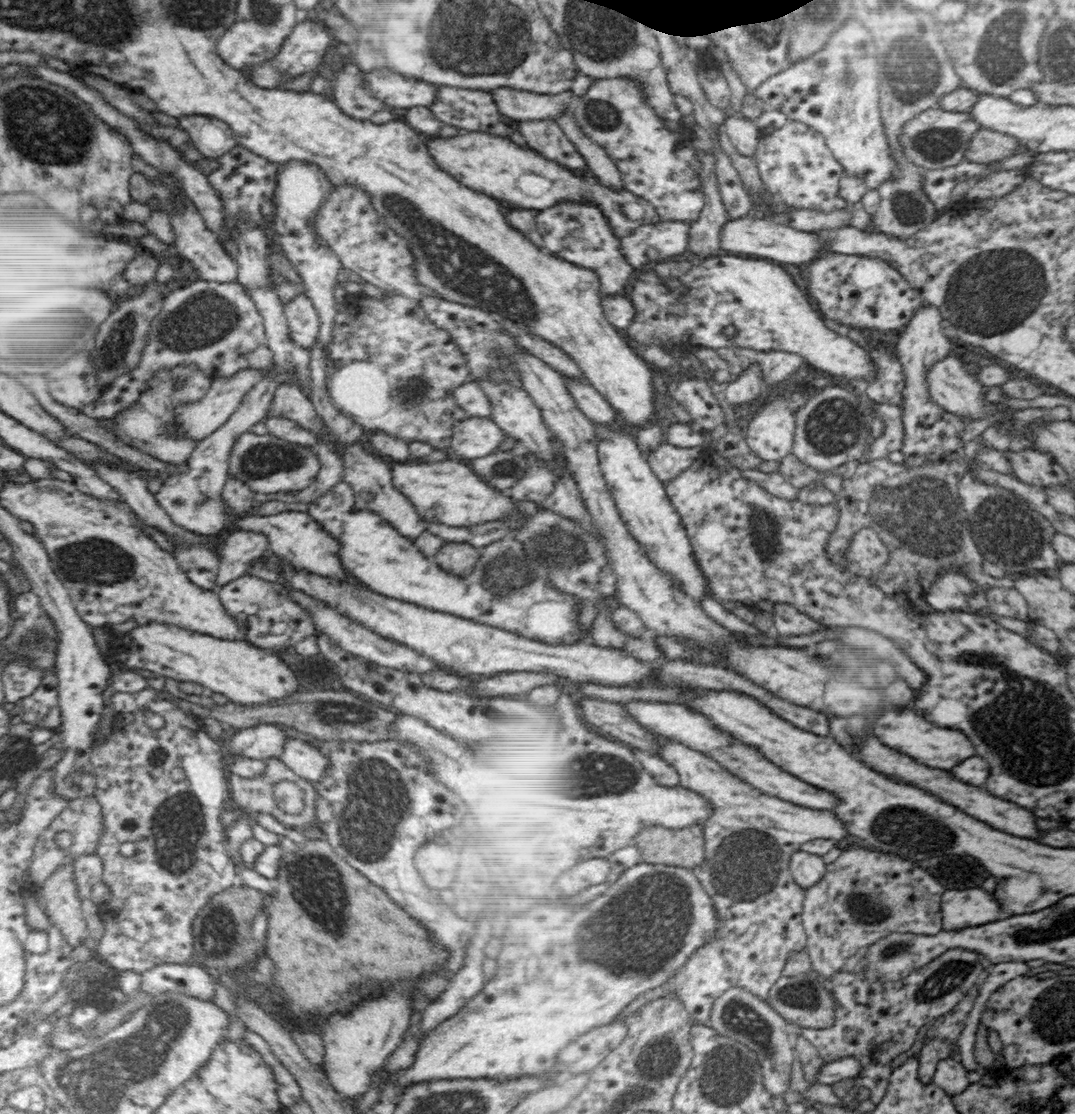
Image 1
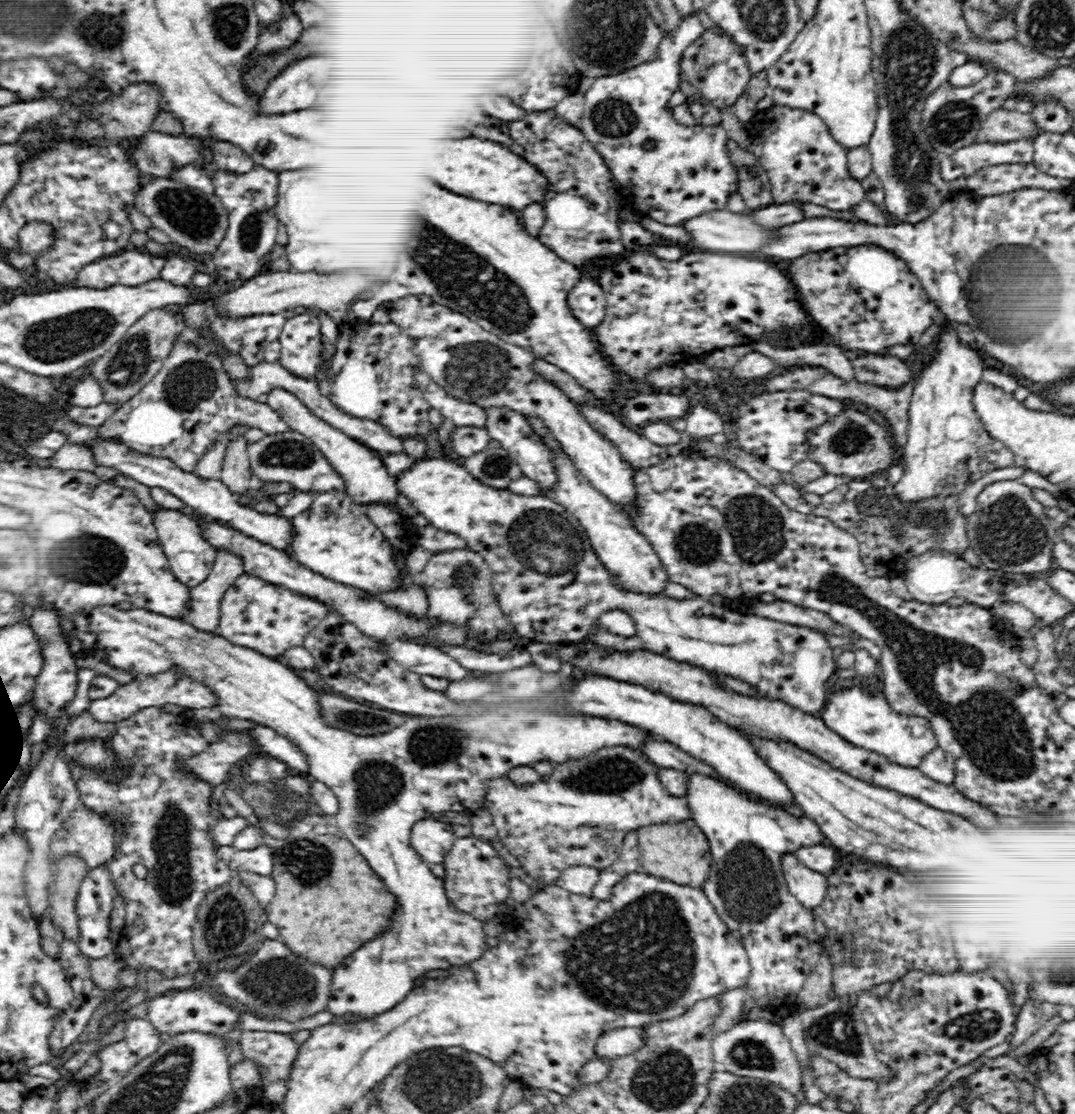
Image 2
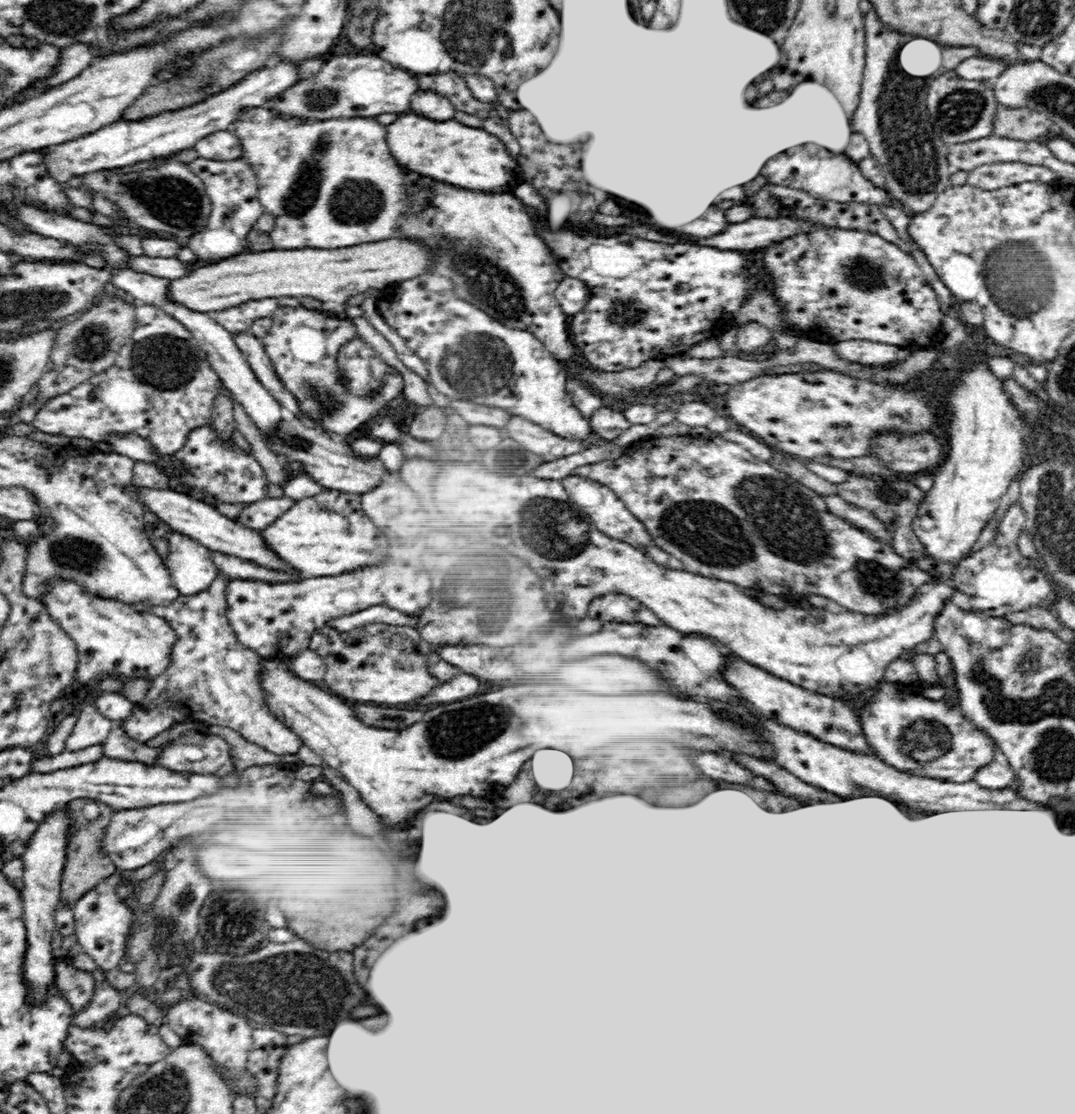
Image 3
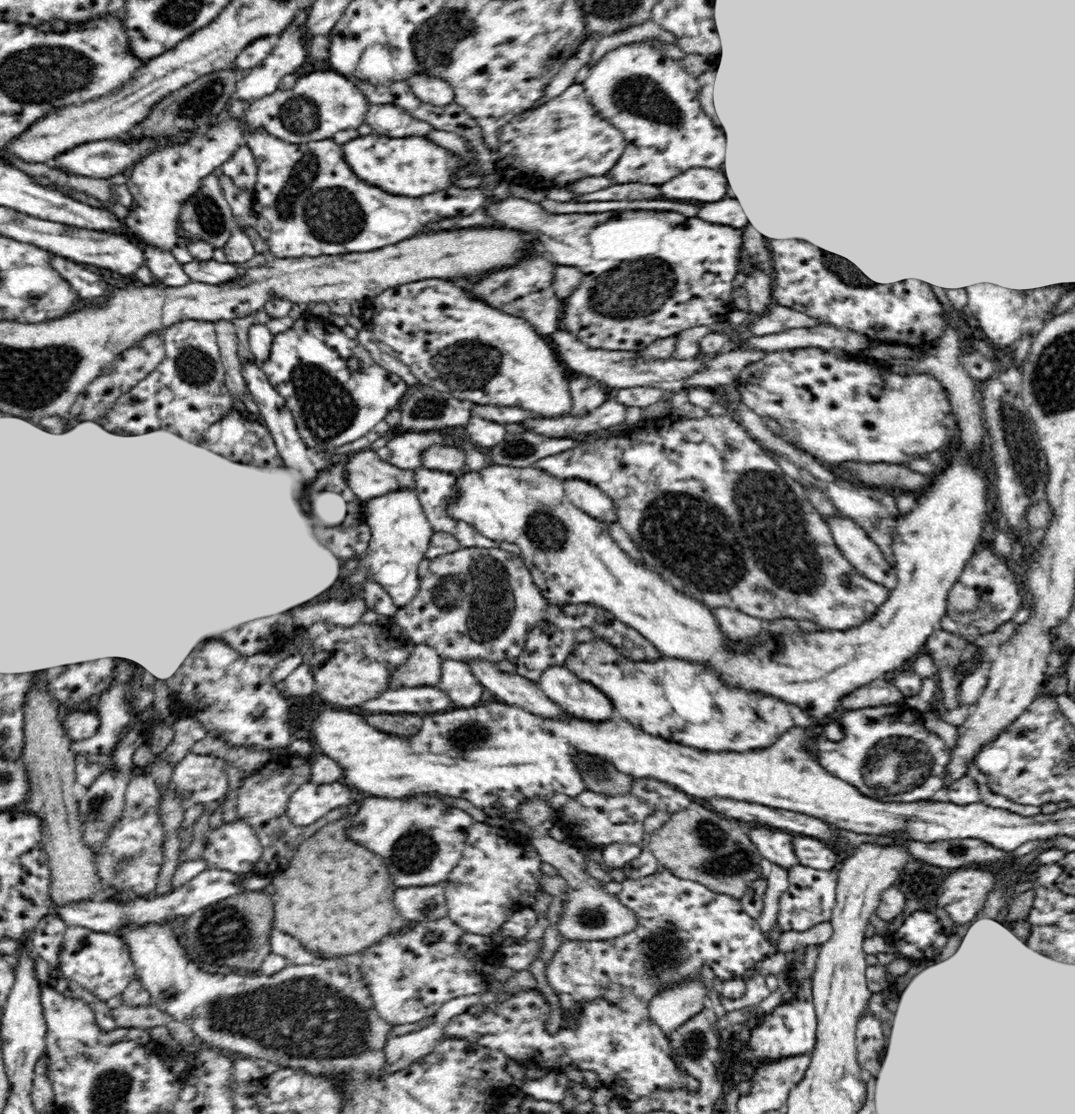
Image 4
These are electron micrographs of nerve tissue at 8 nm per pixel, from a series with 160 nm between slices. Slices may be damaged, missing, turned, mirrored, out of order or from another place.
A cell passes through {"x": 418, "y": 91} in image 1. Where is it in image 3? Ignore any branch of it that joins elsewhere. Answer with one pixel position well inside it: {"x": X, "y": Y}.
{"x": 355, "y": 86}

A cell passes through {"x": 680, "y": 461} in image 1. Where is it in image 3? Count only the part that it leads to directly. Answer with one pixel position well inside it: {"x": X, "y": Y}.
{"x": 608, "y": 424}

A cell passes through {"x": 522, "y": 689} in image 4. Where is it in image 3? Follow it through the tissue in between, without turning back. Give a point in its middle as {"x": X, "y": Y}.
{"x": 482, "y": 661}

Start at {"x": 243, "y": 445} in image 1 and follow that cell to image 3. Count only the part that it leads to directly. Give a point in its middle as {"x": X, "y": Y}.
{"x": 329, "y": 462}

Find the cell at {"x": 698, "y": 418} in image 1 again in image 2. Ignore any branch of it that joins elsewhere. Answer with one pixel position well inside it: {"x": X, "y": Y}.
{"x": 701, "y": 422}

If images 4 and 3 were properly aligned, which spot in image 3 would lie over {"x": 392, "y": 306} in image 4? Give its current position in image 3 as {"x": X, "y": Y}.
{"x": 408, "y": 294}

